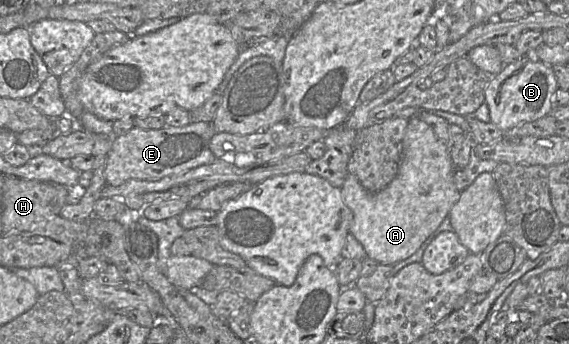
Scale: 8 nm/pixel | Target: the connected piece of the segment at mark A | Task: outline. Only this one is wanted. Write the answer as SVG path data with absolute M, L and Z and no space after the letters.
M416 116L410 118L402 141L402 158L398 173L386 188L378 193L370 193L354 175L346 176L341 193L344 203L353 214L350 234L362 244L367 256L378 264L394 265L409 258L437 230L459 200L461 193L455 187L454 172L449 145L440 140L427 123Z

